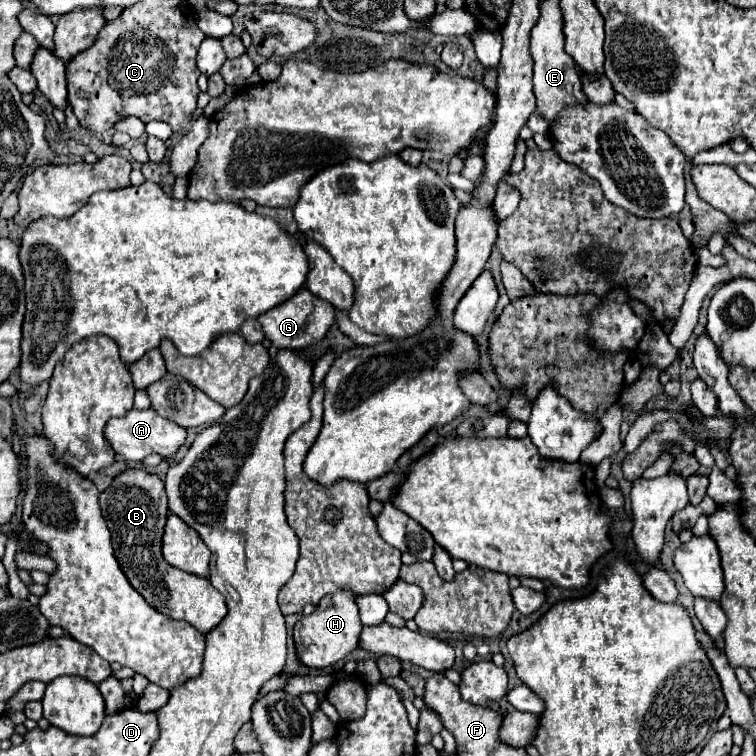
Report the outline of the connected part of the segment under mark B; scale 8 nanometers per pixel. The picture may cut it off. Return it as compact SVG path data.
M124 470L100 494L100 506L112 532L116 558L130 584L146 598L146 602L170 618L186 620L202 634L216 628L228 612L224 596L208 578L178 570L162 558L162 532L168 516L164 482L156 474L144 470Z

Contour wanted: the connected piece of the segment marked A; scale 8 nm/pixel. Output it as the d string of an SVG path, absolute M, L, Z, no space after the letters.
M132 408L126 416L108 420L106 430L104 430L104 438L106 438L108 446L114 448L116 456L120 456L126 462L140 462L152 452L158 452L164 458L172 456L182 446L182 442L186 438L186 430L182 426L178 426L176 422L156 414L152 408L148 408L148 410Z

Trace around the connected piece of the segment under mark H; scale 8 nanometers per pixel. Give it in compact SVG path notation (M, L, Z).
M338 590L334 594L328 594L320 600L318 608L310 614L304 616L300 622L296 622L294 626L294 644L296 644L296 656L300 660L300 664L336 664L342 658L346 658L352 650L356 650L358 644L358 636L362 632L362 622L360 622L360 614L358 614L358 606L354 602L354 594L350 590Z

